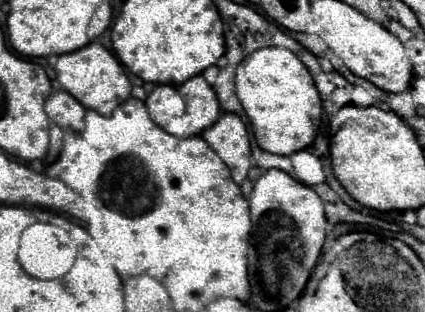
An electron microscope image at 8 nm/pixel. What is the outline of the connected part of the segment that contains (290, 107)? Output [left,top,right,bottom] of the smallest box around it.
[236,48,322,156]

